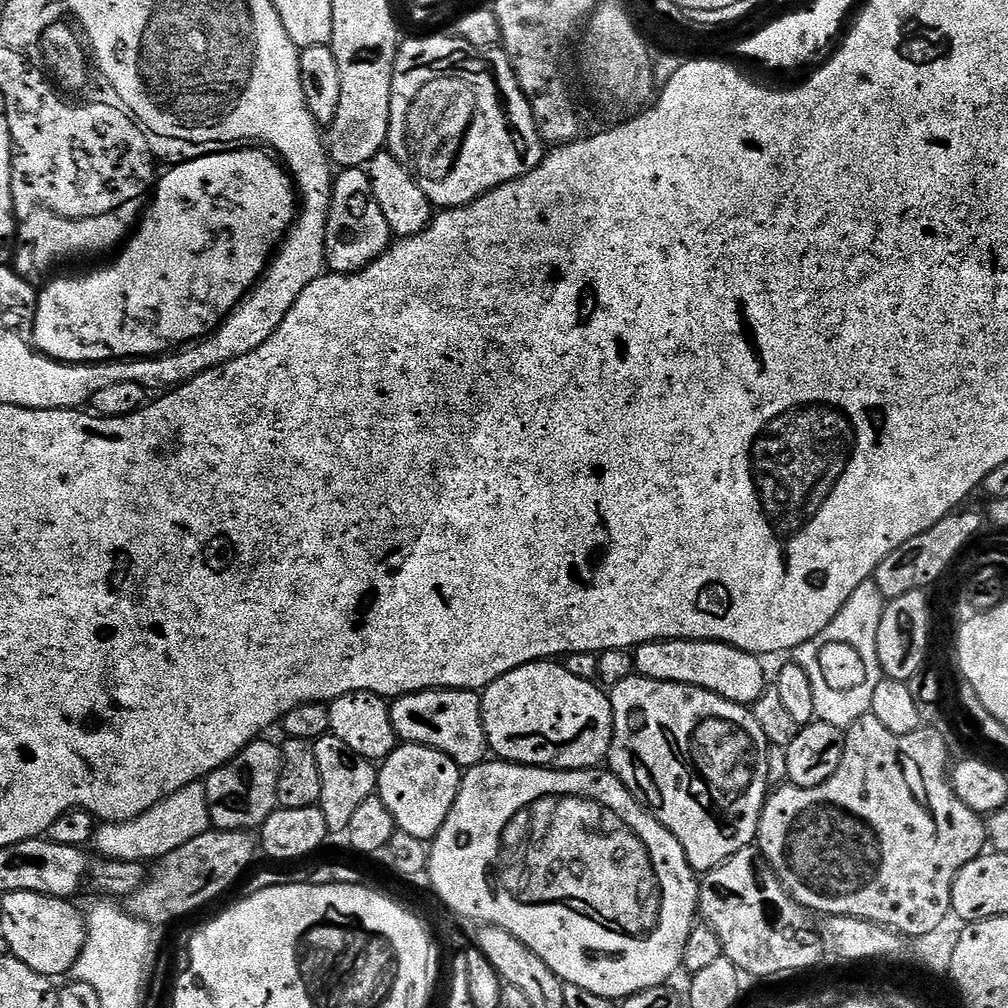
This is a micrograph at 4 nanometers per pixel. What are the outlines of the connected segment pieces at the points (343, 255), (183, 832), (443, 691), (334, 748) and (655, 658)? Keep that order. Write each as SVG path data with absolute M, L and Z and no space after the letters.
M363 167L343 169L332 181L332 205L326 230L327 267L336 274L361 272L387 252L393 240L382 206L374 198L367 171Z
M191 784L170 794L138 818L101 823L96 829L94 848L109 860L156 862L209 831L211 823L204 784Z
M431 688L428 692L395 697L390 704L390 718L401 741L425 744L427 748L446 754L461 769L467 770L475 764L485 763L490 752L480 701L477 693L466 692L463 688Z
M334 735L320 736L314 742L314 758L318 758L318 772L322 774L322 794L319 808L326 818L329 833L347 833L350 817L370 798L378 788L378 768L373 761L362 758L362 754L354 754L342 738Z
M655 640L641 644L634 655L636 672L641 676L704 688L735 704L755 704L766 687L759 655L743 652L733 644L720 644L717 640Z

